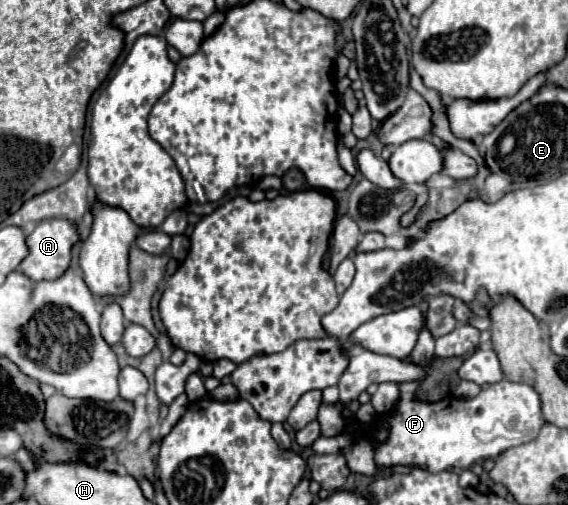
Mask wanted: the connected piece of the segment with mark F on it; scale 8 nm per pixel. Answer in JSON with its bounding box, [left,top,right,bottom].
[376,381,546,473]

